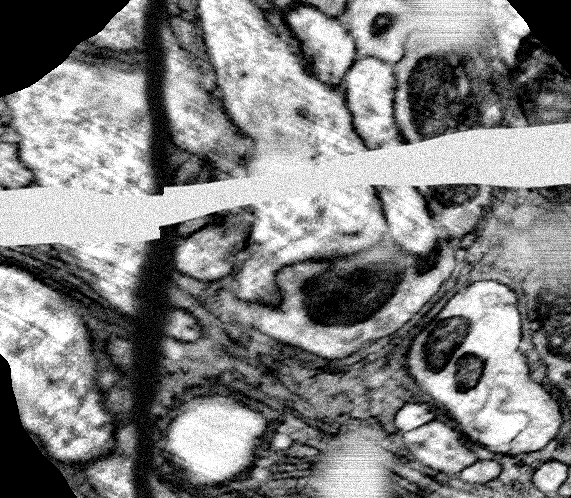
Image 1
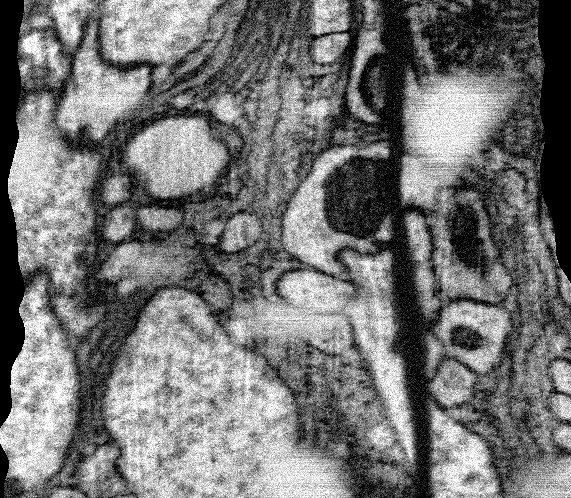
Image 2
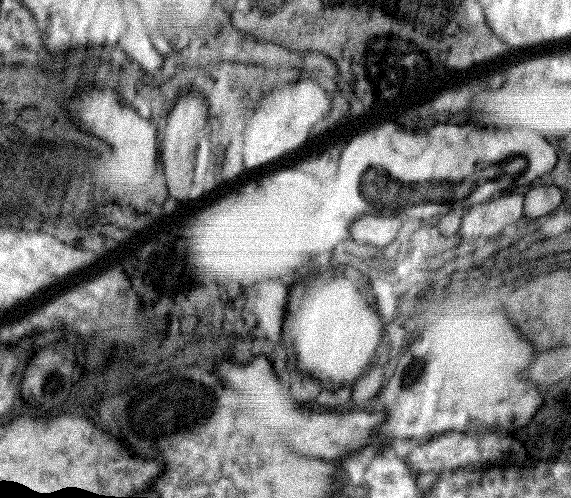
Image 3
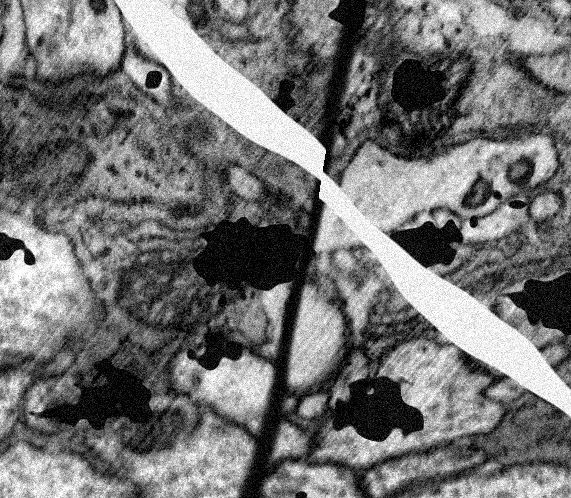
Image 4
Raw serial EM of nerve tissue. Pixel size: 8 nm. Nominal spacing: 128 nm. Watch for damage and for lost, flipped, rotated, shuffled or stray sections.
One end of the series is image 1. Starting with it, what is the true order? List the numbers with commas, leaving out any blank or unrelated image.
1, 2, 3, 4

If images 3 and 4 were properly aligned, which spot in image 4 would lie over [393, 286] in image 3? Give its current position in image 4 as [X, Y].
[375, 309]

